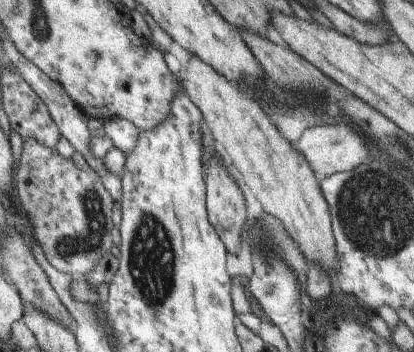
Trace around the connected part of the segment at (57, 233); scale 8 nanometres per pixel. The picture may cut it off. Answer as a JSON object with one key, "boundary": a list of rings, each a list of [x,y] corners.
{"boundary":[[[25,139],[19,155],[16,189],[19,205],[33,225],[35,241],[41,246],[49,265],[57,271],[63,271],[72,277],[85,276],[93,269],[97,260],[114,251],[110,233],[113,229],[111,197],[91,168],[77,167],[71,158],[61,157],[54,148],[39,145],[35,139]]]}

